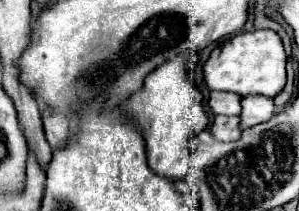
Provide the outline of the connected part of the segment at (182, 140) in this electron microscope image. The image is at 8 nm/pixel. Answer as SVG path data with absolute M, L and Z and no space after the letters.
M178 53L174 59L156 67L144 79L138 93L132 93L124 111L134 117L146 139L148 165L154 173L170 179L182 179L190 171L190 137L204 131L210 123L202 91L190 79L192 55Z

